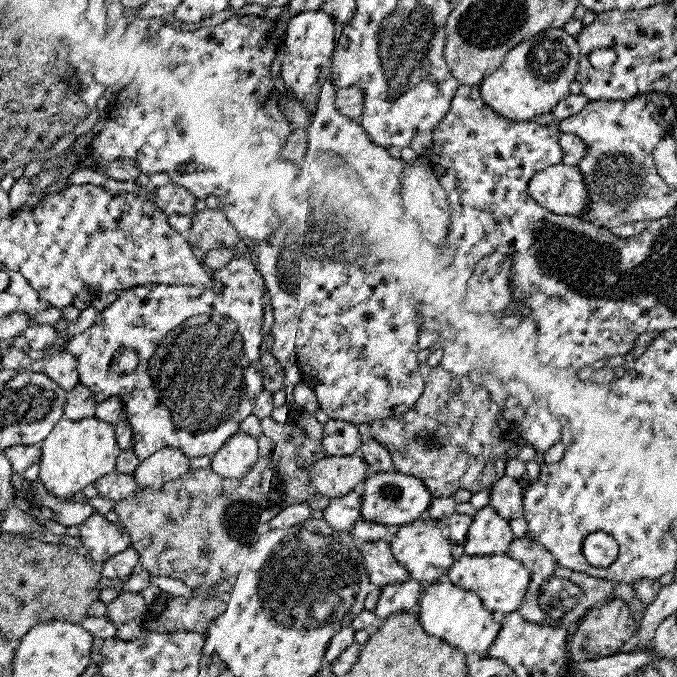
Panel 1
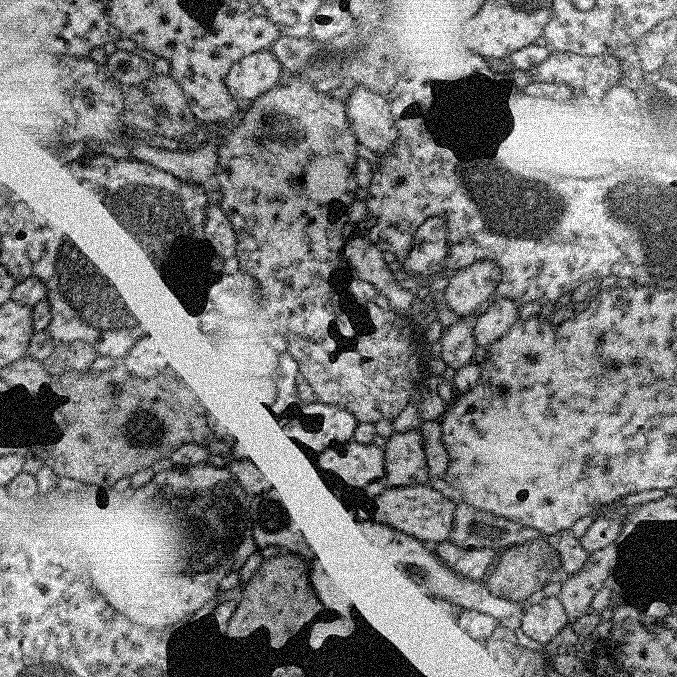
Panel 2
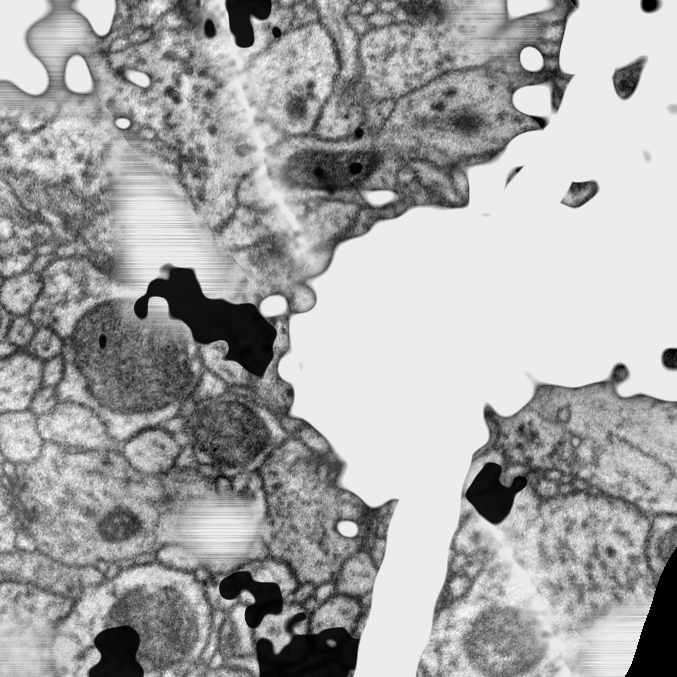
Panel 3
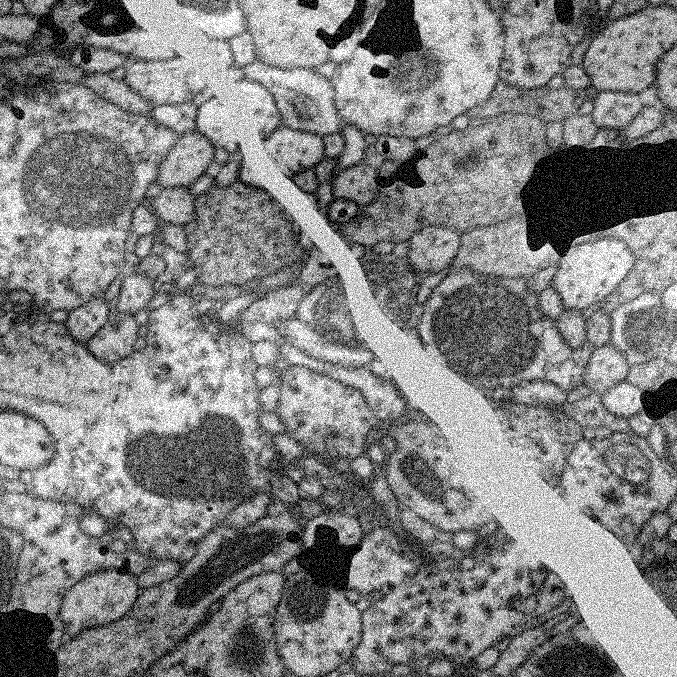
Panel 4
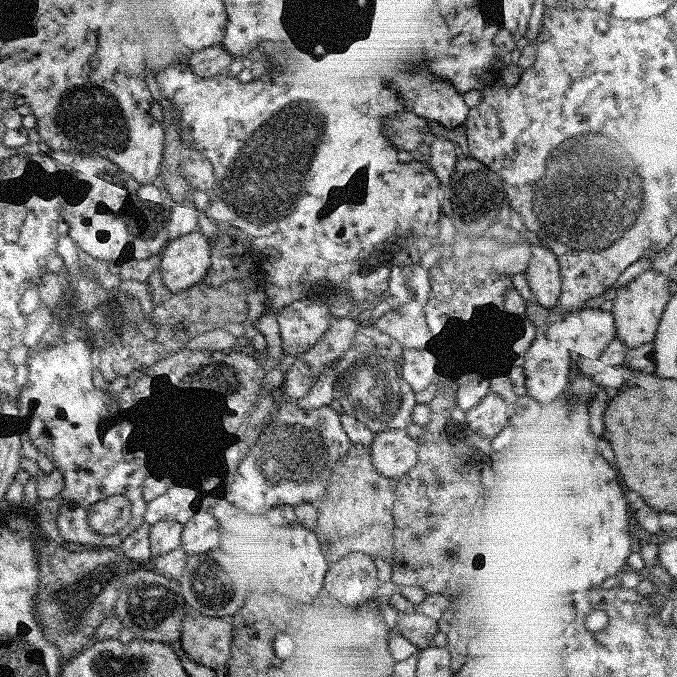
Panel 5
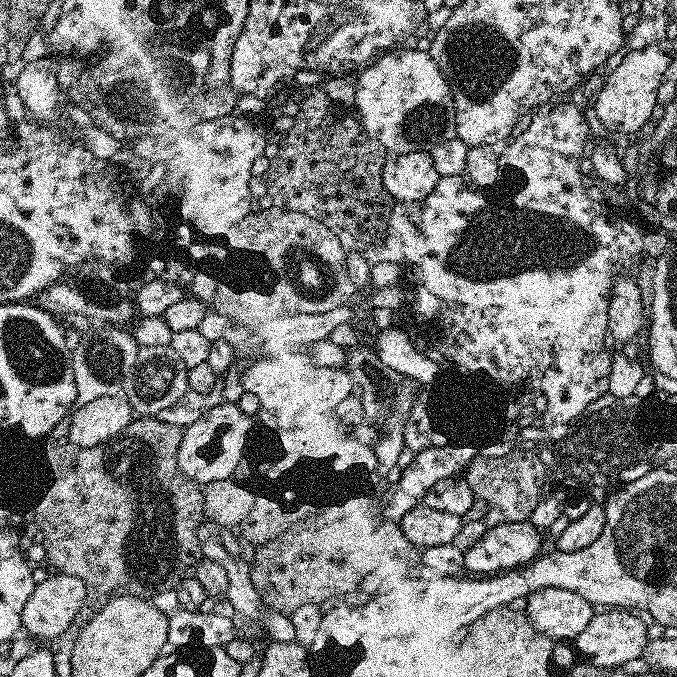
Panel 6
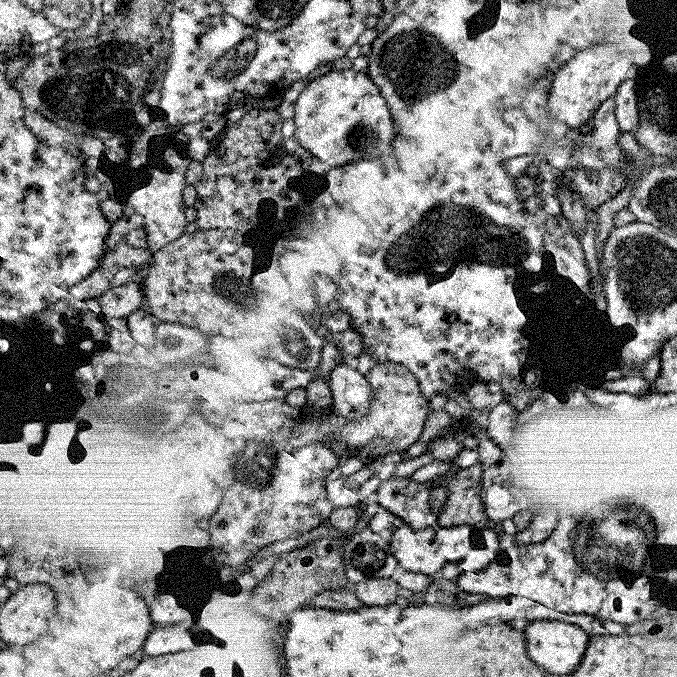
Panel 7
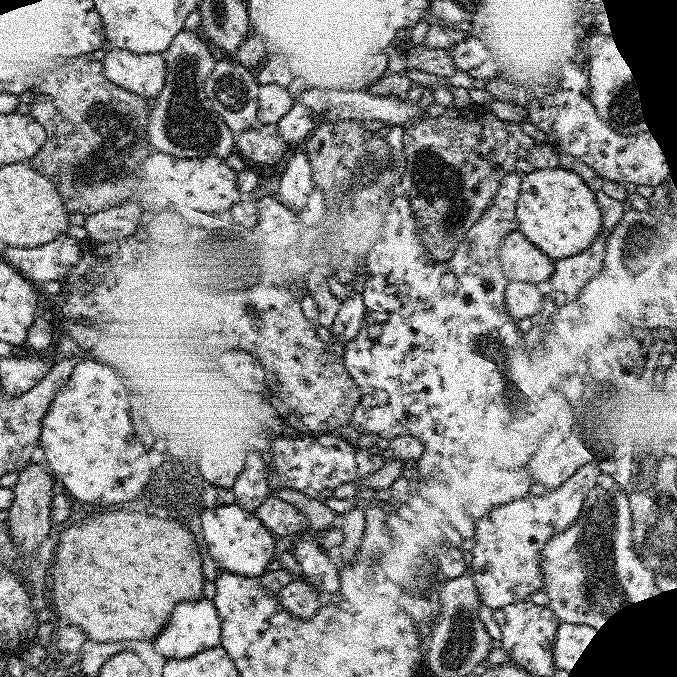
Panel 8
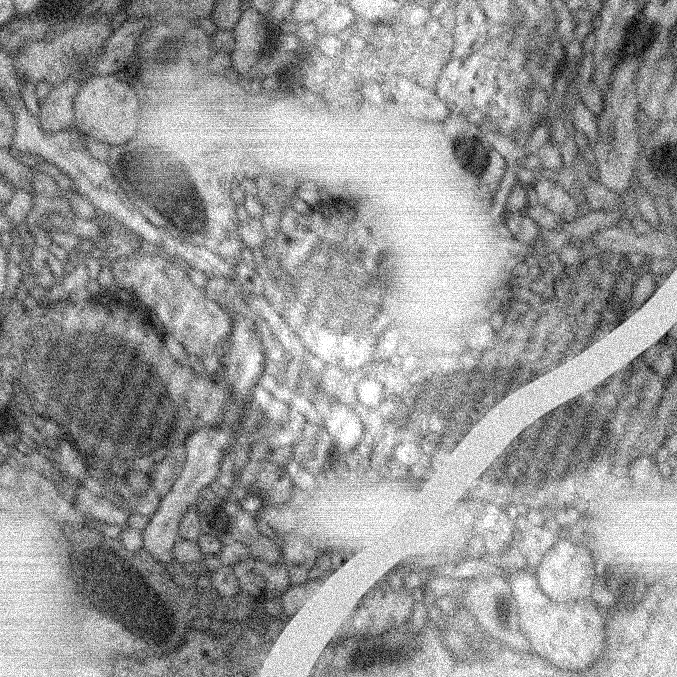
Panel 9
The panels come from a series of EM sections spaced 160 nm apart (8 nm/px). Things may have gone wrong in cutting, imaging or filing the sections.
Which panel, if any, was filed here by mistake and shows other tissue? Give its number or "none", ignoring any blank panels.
9

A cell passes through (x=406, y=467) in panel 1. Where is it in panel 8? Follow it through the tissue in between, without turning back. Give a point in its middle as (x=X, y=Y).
(x=280, y=518)

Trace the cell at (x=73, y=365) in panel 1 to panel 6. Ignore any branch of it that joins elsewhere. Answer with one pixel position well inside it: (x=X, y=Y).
(x=195, y=349)

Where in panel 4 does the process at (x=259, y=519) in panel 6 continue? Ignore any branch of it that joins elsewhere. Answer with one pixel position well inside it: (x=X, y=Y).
(x=513, y=248)

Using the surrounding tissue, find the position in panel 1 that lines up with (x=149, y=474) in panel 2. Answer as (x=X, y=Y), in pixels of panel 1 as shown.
(x=264, y=532)

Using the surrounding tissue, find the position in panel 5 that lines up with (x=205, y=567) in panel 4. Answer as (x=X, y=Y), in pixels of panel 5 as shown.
(x=183, y=124)

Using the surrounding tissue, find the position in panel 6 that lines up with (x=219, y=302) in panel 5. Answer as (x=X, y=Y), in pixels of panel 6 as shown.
(x=383, y=234)

